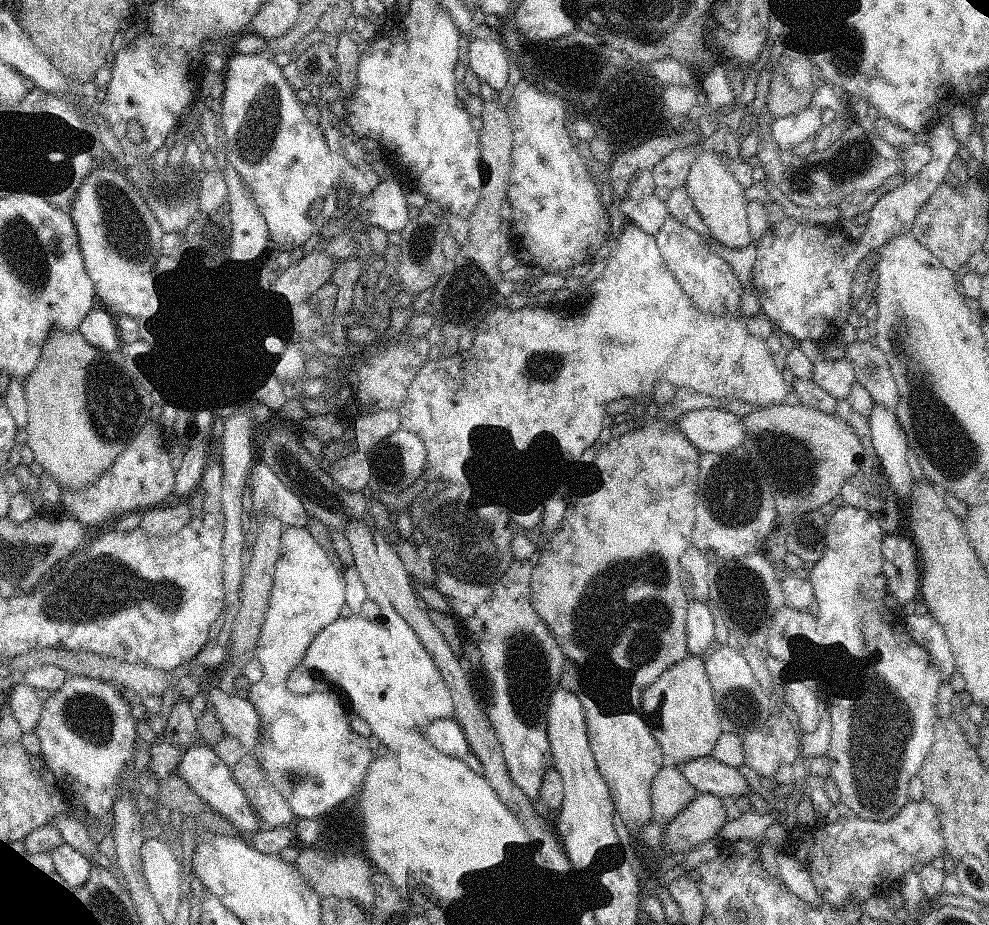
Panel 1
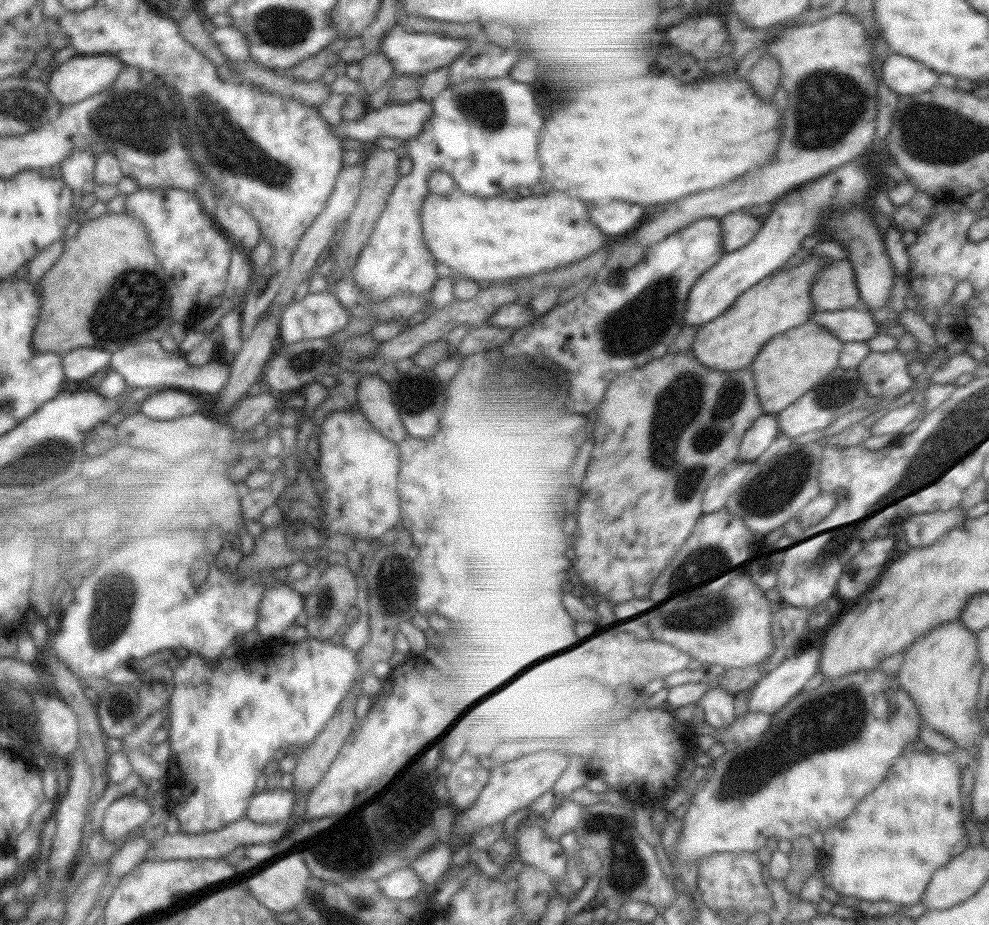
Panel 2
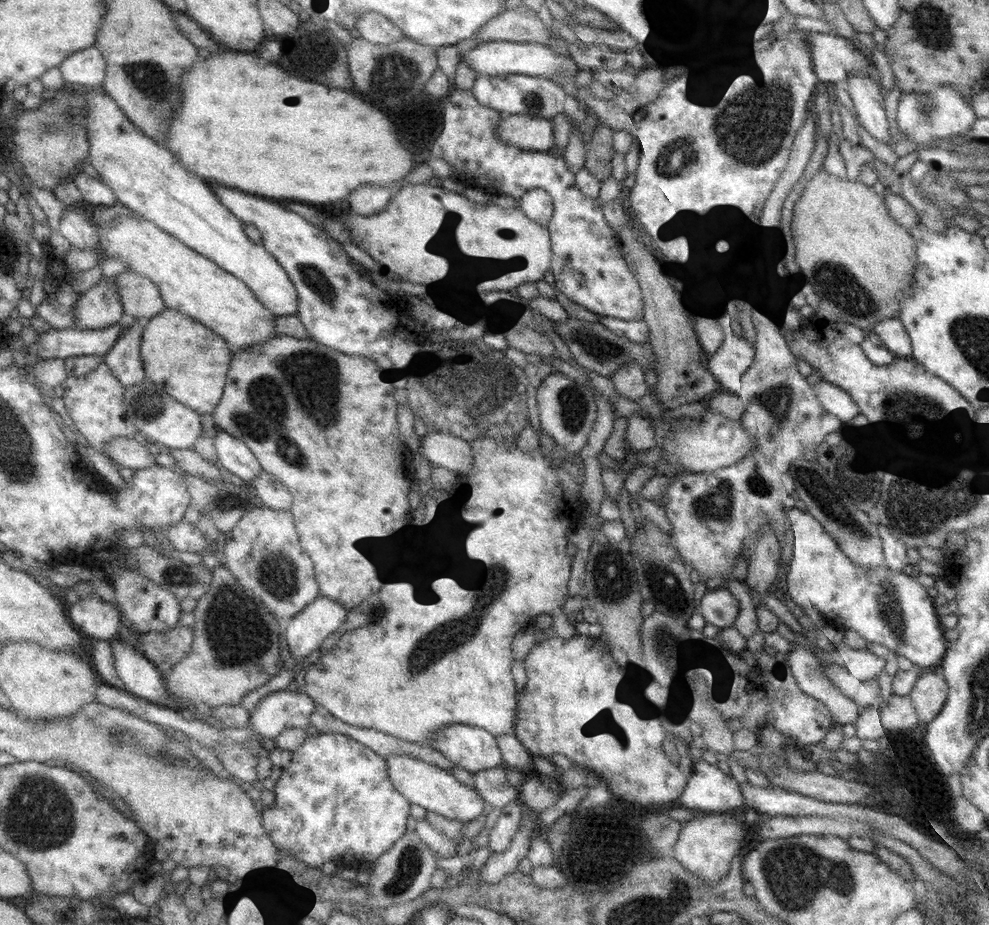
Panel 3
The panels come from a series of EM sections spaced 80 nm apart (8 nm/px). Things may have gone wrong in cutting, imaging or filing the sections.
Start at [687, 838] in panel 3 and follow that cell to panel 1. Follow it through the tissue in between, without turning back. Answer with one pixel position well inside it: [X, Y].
[549, 9]

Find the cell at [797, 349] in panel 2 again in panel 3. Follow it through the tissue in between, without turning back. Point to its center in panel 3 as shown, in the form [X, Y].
[187, 359]

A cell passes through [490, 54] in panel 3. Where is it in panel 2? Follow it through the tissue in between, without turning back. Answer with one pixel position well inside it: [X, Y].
[411, 54]

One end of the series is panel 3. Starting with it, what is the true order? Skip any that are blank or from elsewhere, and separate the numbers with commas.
3, 1, 2

